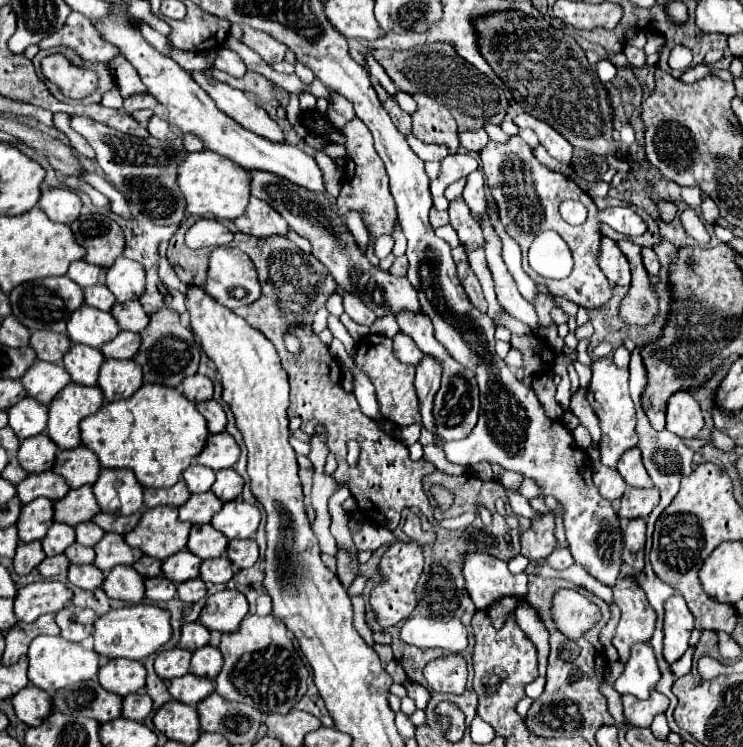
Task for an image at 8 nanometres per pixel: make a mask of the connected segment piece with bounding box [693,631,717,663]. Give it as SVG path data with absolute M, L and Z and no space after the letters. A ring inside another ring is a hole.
M703 631L697 647L695 647L695 661L701 657L701 655L707 655L707 653L715 653L715 645L717 645L717 635L713 631Z

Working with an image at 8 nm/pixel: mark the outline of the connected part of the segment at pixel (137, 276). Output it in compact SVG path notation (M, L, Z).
M119 257L113 267L107 271L105 285L117 297L117 301L139 299L145 293L145 271L141 263Z

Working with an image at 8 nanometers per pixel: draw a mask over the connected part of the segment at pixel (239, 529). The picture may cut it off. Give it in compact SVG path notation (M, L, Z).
M235 499L223 503L221 511L213 515L211 525L219 529L227 539L247 539L257 531L261 513L255 505Z

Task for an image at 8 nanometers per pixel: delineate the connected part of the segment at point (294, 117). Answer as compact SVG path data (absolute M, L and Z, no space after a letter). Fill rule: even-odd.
M301 92L292 93L290 96L290 101L286 107L286 118L288 121L295 125L300 122L301 110L299 109L299 96Z

